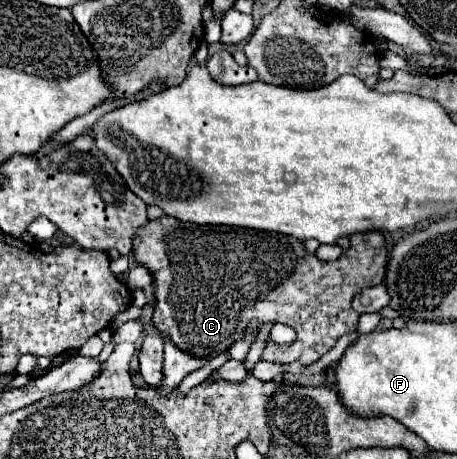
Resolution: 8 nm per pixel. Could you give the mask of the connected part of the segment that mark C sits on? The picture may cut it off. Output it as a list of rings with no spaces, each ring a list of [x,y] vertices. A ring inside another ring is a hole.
[[[160,217],[148,221],[136,235],[134,241],[134,257],[138,263],[146,265],[154,277],[156,285],[156,307],[154,307],[154,323],[160,333],[168,335],[180,349],[188,349],[188,353],[208,355],[226,351],[236,339],[242,337],[246,329],[260,327],[266,321],[294,325],[296,341],[292,345],[274,345],[268,341],[268,349],[262,359],[272,363],[292,363],[302,361],[310,365],[326,355],[336,341],[356,331],[358,317],[352,309],[352,299],[362,289],[376,287],[384,279],[386,271],[386,243],[380,233],[356,233],[350,237],[354,249],[354,259],[350,251],[342,253],[338,261],[320,263],[314,255],[304,251],[302,241],[296,241],[288,235],[266,233],[242,227],[220,227],[220,225],[194,225],[184,223],[174,217]]]

